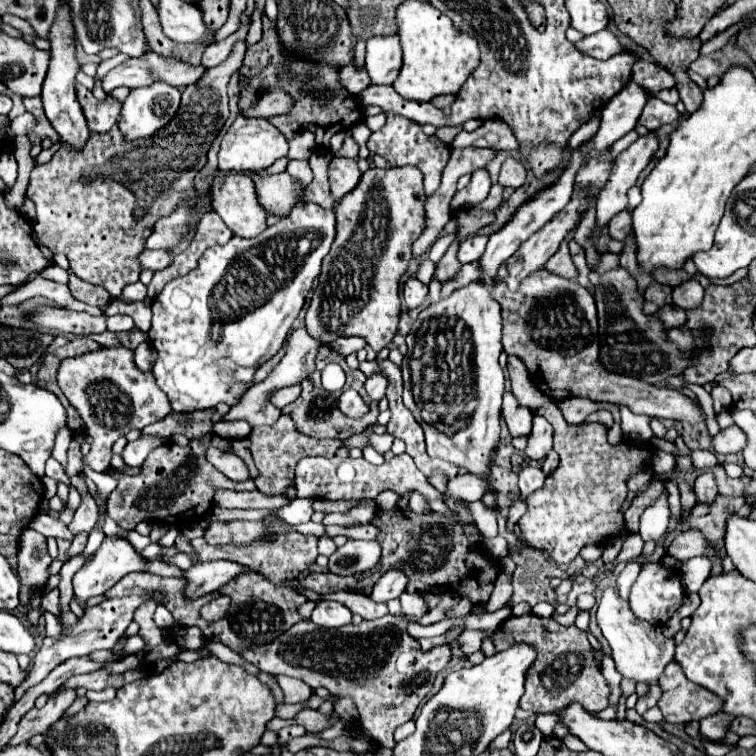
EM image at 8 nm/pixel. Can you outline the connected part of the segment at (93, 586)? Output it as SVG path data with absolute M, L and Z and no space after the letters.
M105 537L105 541L101 543L101 547L97 549L97 553L75 573L73 577L73 597L77 601L87 601L91 597L99 597L103 595L109 587L113 587L121 577L125 577L127 573L133 571L149 571L149 573L157 573L163 569L163 563L143 563L141 555L137 555L137 551L125 541L125 539L111 539Z

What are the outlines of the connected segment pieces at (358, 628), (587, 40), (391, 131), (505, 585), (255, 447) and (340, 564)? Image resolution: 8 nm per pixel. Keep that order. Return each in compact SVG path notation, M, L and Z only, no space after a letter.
M403 593L399 599L401 599L401 609L405 615L387 613L379 619L363 621L359 625L351 623L351 625L345 625L339 629L319 629L313 623L297 623L287 633L279 635L273 643L245 649L245 651L241 651L241 655L249 663L257 665L261 671L265 671L269 675L289 675L289 677L305 681L311 689L325 687L339 699L341 697L353 699L353 703L359 709L361 723L363 723L363 729L367 731L367 735L371 739L379 741L383 747L391 749L395 745L395 741L393 741L395 727L413 719L417 707L421 705L421 701L427 697L427 693L433 687L433 677L441 669L445 669L447 663L451 661L451 643L443 643L429 651L421 651L419 641L407 633L407 625L413 619L421 619L423 615L427 615L425 601L419 595L411 595L411 593Z
M607 29L599 31L595 35L583 37L581 41L577 41L573 45L579 47L579 51L583 51L583 53L595 57L595 59L609 59L609 57L617 55L619 51L623 51L623 47L619 45L617 37L611 31L607 31Z
M387 115L387 125L369 137L369 151L373 155L385 157L389 161L389 165L393 165L393 167L403 167L403 165L419 167L425 177L425 193L427 195L433 195L439 189L443 169L451 155L451 149L441 139L437 139L435 135L433 137L425 135L417 123L413 123L405 117L399 117L399 115L397 117Z
M501 573L501 575L497 577L497 581L495 581L495 589L493 589L493 593L491 593L491 599L487 601L487 611L497 611L497 609L501 609L501 607L507 603L507 599L511 597L511 591L513 591L513 587L511 587L511 577L505 575L505 573Z
M281 415L277 423L271 427L253 427L249 441L251 441L249 449L251 449L253 461L259 469L259 477L255 479L255 485L265 495L281 495L293 483L295 465L299 459L311 457L311 455L333 457L337 447L341 445L339 439L313 439L313 437L301 435L287 415Z
M347 541L329 557L329 571L335 575L355 575L379 563L381 545L377 541Z

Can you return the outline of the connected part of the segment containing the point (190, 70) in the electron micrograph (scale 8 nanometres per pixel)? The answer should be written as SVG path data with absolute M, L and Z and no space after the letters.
M153 51L143 55L143 59L127 59L113 71L103 77L105 93L111 93L115 87L145 87L153 81L171 83L177 89L187 87L189 83L197 83L199 75L203 75L207 67L187 67L187 63L175 63L175 59L163 59L163 55L155 55Z

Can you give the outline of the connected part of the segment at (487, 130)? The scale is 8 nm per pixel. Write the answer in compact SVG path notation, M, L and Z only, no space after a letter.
M489 119L479 129L467 133L465 129L453 139L451 147L463 149L463 147L493 147L499 151L517 151L519 141L511 133L509 125L499 119Z

